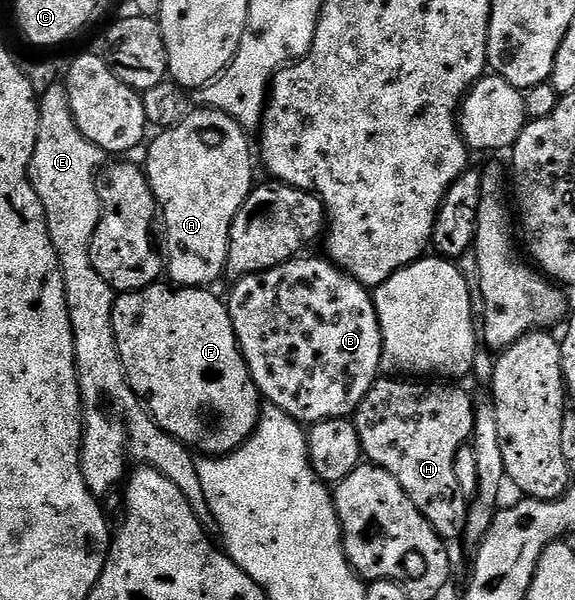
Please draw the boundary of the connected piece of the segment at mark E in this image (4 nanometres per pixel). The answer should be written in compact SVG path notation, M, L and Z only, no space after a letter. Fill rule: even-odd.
M52 83L38 98L38 103L39 130L27 176L31 179L33 191L37 191L37 199L41 199L41 207L45 207L49 239L57 251L59 266L65 279L65 295L75 340L75 365L79 368L79 394L83 396L83 478L92 493L104 495L103 493L114 487L115 481L124 480L128 472L127 456L136 457L139 463L156 469L158 473L166 475L174 485L181 487L185 499L189 499L189 507L193 507L197 519L204 527L214 526L215 520L205 503L205 491L201 491L201 479L197 479L196 458L192 450L183 442L169 436L152 421L143 402L129 387L115 346L115 332L111 320L117 293L108 281L97 275L91 262L91 240L99 222L99 196L95 190L95 178L97 170L104 164L104 151L89 139L85 139L85 135L81 135L71 114L66 88L62 84Z

